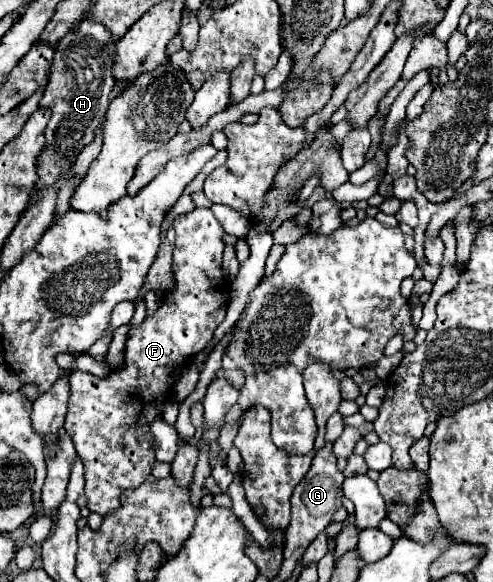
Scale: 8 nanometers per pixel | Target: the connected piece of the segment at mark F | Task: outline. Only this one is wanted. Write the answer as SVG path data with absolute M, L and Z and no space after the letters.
M195 208L189 214L181 214L175 218L173 228L177 232L175 250L173 250L173 274L175 288L163 296L163 304L153 316L147 316L143 324L129 332L129 340L125 346L125 364L123 370L111 372L109 378L101 380L93 374L73 370L69 376L71 396L69 396L69 412L65 418L65 430L71 436L77 454L85 464L85 496L87 508L97 514L111 514L117 510L119 496L127 488L137 488L151 474L151 466L155 460L149 422L161 416L163 402L167 400L167 390L171 390L179 378L181 366L187 358L199 354L213 338L213 330L223 322L229 294L227 282L221 272L221 256L223 256L223 236L225 230L213 216L209 208Z

